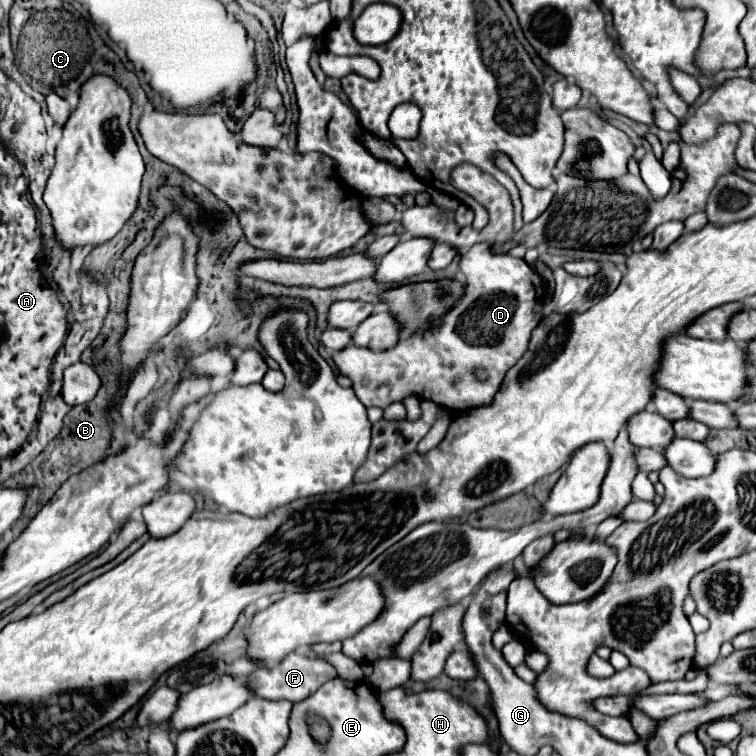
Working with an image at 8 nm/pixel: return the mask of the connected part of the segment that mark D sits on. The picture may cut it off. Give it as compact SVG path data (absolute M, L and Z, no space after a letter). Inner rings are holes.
M488 243L474 245L470 251L466 251L462 255L460 269L468 281L468 297L464 297L464 301L460 301L460 305L456 305L456 309L448 313L448 317L444 317L444 325L440 325L436 333L416 333L416 337L402 335L398 345L386 351L370 351L364 347L348 345L332 355L334 365L342 375L352 379L352 387L358 399L366 407L376 405L386 409L390 403L408 397L408 393L416 393L420 399L428 399L456 411L486 405L498 391L506 371L524 355L532 329L544 317L546 285L544 281L540 285L540 275L524 259L516 259L510 255L494 255ZM476 371L484 371L486 379L478 379Z

